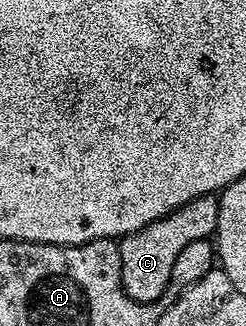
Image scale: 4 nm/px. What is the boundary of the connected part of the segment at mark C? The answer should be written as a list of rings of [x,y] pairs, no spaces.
[[[207,194],[190,200],[185,206],[178,208],[175,214],[162,218],[158,222],[151,222],[137,234],[128,234],[119,239],[120,279],[126,294],[138,303],[150,303],[160,298],[173,272],[178,252],[196,238],[215,235],[217,216],[218,201],[213,195]]]

